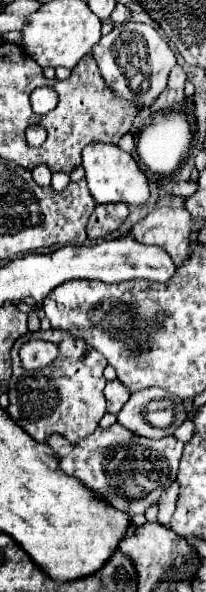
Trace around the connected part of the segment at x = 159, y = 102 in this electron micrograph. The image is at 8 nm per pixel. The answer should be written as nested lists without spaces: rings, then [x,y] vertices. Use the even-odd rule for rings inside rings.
[[[174,66],[172,72],[170,72],[168,88],[150,104],[150,110],[152,112],[172,110],[178,104],[182,104],[186,100],[186,96],[184,96],[184,82],[186,82],[186,74],[184,74],[182,66]]]

